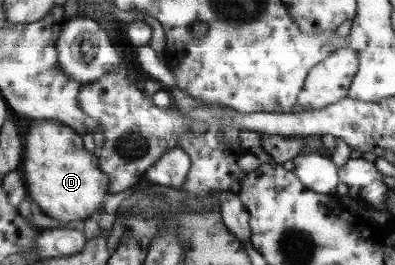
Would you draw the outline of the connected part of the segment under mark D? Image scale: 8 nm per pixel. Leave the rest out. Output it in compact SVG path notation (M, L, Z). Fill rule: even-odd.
M43 120L35 126L26 122L24 144L27 150L21 168L27 172L29 192L43 212L59 220L61 227L82 225L85 220L96 219L95 214L103 208L105 196L110 194L110 176L104 173L100 158L83 146L83 136L55 120Z

